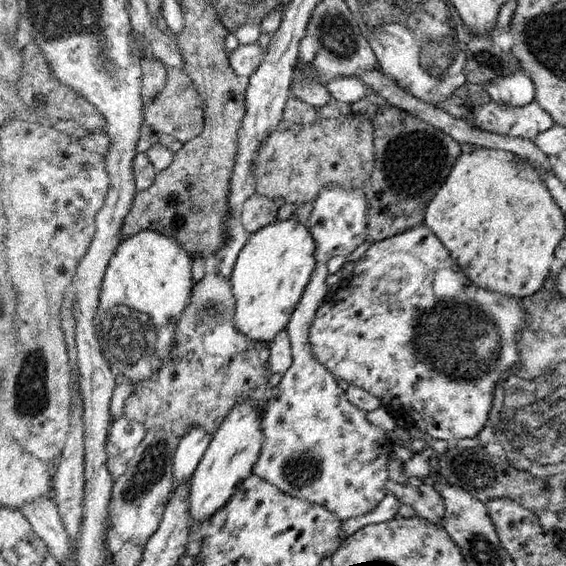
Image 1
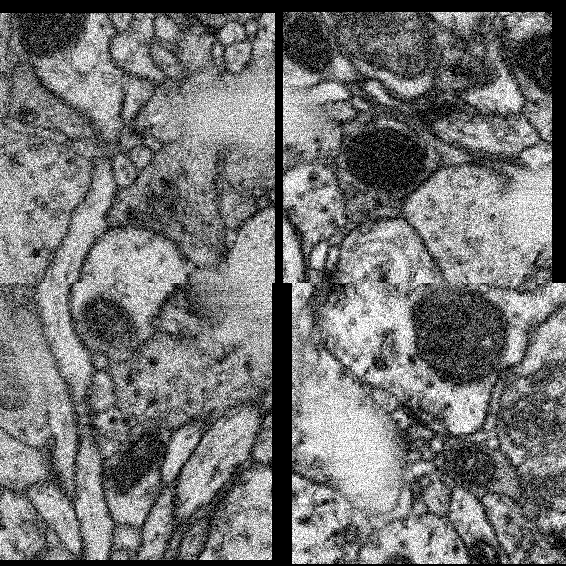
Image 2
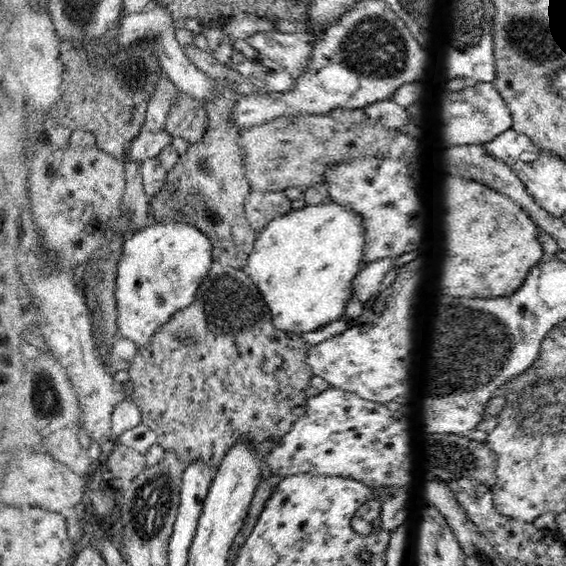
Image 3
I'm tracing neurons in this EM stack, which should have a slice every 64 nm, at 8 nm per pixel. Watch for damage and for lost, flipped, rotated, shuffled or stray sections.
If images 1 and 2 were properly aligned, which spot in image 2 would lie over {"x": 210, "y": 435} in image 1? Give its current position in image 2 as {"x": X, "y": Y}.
{"x": 215, "y": 419}

